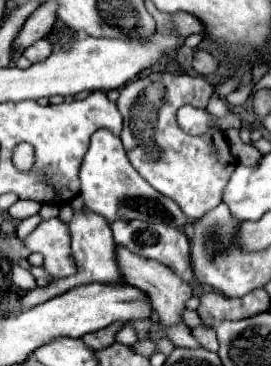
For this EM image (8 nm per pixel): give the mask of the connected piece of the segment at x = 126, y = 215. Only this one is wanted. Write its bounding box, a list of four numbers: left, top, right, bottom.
[80,130,194,228]

